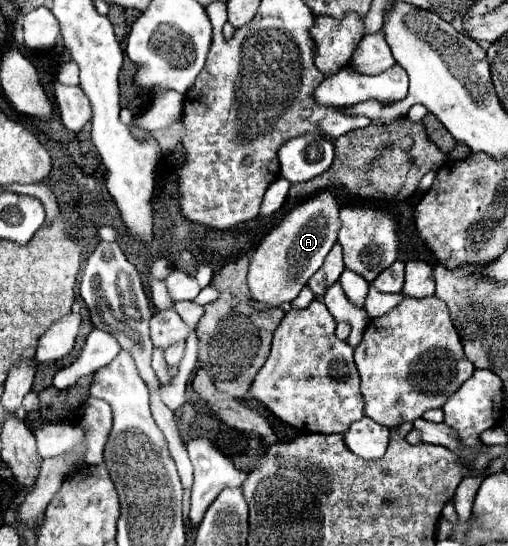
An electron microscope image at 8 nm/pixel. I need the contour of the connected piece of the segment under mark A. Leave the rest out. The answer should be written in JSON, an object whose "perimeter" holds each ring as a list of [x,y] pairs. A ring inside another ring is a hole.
{"perimeter":[[[319,192],[313,198],[307,198],[303,204],[295,206],[251,254],[247,276],[251,298],[271,308],[279,308],[281,304],[295,300],[337,242],[339,228],[339,204],[331,192]]]}

